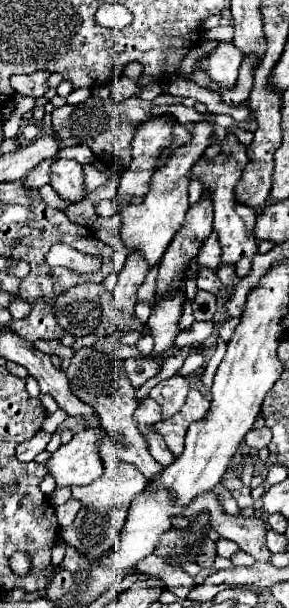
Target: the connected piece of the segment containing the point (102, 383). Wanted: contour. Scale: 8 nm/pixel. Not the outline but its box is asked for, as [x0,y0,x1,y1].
[66,327,164,479]

